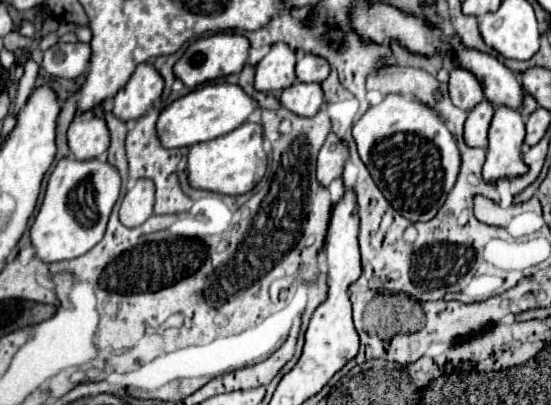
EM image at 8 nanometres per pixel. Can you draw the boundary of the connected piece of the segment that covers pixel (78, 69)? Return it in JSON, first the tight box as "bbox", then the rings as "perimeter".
{"bbox":[41,41,93,79],"perimeter":[[[79,41],[77,43],[57,43],[57,45],[53,45],[53,47],[49,47],[45,51],[41,67],[51,77],[57,77],[57,79],[77,79],[77,77],[81,77],[87,71],[91,55],[93,55],[93,51],[91,51],[89,43],[79,43]]]}

